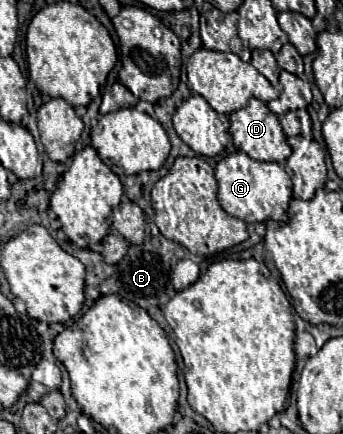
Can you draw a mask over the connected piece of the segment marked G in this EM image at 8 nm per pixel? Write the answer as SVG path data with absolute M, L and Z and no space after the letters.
M234 153L218 161L216 165L218 179L218 201L226 213L242 219L244 223L260 221L286 221L288 203L292 199L292 181L290 175L278 163L254 161L246 153Z

